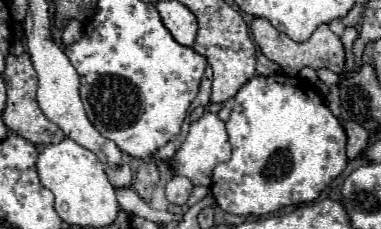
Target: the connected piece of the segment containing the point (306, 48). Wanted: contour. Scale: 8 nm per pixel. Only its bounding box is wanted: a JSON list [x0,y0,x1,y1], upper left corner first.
[250,18,344,74]

